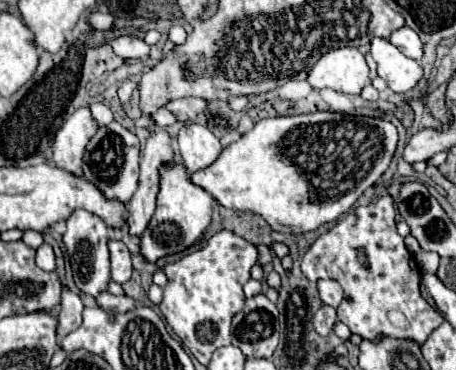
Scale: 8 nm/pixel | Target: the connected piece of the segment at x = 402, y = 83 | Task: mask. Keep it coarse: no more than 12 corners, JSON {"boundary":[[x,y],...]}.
{"boundary":[[372,39],[378,75],[394,93],[422,79],[422,67],[390,41]]}

